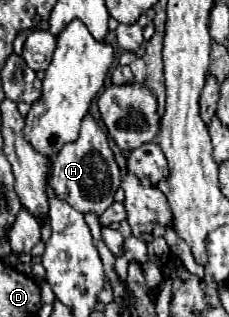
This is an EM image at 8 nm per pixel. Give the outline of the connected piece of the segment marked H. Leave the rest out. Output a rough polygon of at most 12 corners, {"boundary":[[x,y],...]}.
{"boundary":[[91,115],[53,159],[51,187],[81,213],[113,203],[121,171]]}

